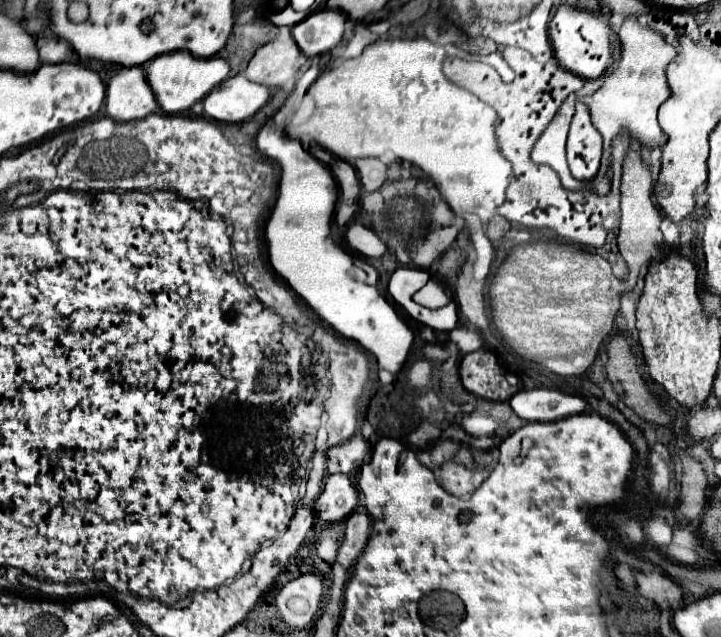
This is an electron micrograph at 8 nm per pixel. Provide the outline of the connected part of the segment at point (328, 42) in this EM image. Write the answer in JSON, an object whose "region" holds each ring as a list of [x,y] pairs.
{"region":[[[318,10],[292,28],[292,36],[308,58],[330,52],[344,36],[346,16],[338,10]]]}

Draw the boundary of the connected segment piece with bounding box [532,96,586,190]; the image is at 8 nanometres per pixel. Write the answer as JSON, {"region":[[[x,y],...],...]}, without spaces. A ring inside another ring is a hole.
{"region":[[[570,96],[570,100],[566,100],[560,106],[558,114],[554,116],[554,120],[546,128],[546,132],[538,138],[538,142],[532,150],[532,160],[536,164],[548,164],[550,168],[554,168],[556,174],[560,176],[564,188],[578,190],[578,188],[586,188],[586,184],[580,180],[574,180],[574,176],[570,174],[568,164],[566,164],[566,136],[568,136],[568,128],[570,128],[572,116],[574,116],[572,100],[574,100],[574,96]]]}

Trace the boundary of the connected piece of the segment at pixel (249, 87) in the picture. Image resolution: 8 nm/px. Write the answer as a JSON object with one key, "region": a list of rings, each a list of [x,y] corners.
{"region":[[[244,76],[224,80],[204,98],[204,114],[218,122],[244,122],[252,118],[270,98],[270,90]]]}

